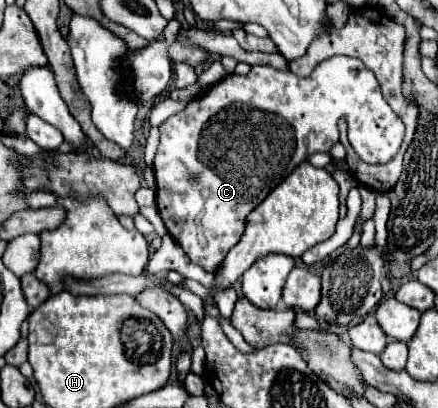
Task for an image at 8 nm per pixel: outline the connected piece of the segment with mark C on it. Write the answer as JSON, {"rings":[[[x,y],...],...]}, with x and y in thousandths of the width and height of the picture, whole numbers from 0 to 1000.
{"rings":[[[760,137],[751,147],[740,147],[719,167],[705,191],[683,191],[664,172],[628,172],[628,167],[614,167],[614,162],[578,162],[564,186],[527,181],[514,196],[505,196],[500,206],[482,211],[459,240],[441,245],[418,275],[381,289],[363,309],[363,319],[368,319],[368,353],[358,363],[354,397],[349,397],[356,439],[354,495],[358,495],[358,515],[363,515],[368,534],[372,534],[386,574],[422,613],[422,623],[432,627],[436,642],[445,642],[450,652],[459,652],[473,667],[495,667],[495,657],[505,652],[505,642],[518,627],[518,618],[527,613],[527,603],[537,603],[537,593],[546,593],[546,583],[555,578],[564,525],[573,525],[573,515],[582,515],[582,505],[591,505],[610,485],[610,475],[628,456],[637,456],[669,422],[674,407],[696,397],[719,373],[751,373],[756,358],[774,348],[774,292],[785,289],[797,299],[797,348],[801,348],[801,358],[811,363],[811,373],[820,377],[820,387],[829,397],[838,397],[838,402],[879,402],[879,397],[888,397],[906,377],[906,368],[916,358],[916,343],[920,343],[920,328],[925,328],[925,309],[911,294],[911,284],[893,270],[893,260],[884,260],[879,240],[870,235],[861,191],[847,181],[847,172],[838,172],[838,167],[829,172],[829,167],[833,162],[815,142],[797,142],[797,137]]]}

